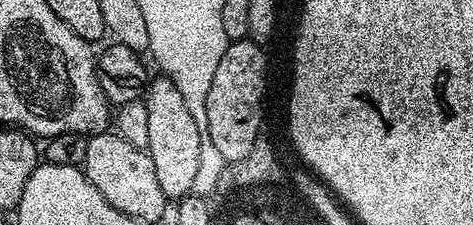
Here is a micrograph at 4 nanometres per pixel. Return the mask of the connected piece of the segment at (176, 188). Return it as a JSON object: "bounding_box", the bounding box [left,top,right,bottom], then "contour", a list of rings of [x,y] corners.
{"bounding_box":[143,74,203,202],"contour":[[[165,74],[158,77],[158,80],[157,77],[150,79],[143,97],[149,127],[147,151],[155,162],[155,174],[159,178],[159,186],[163,186],[163,194],[170,201],[176,202],[193,192],[195,170],[199,170],[199,150],[203,146],[203,134],[199,126],[195,126],[195,118],[191,118],[191,113],[183,102],[183,94],[179,94],[175,82]]]}

